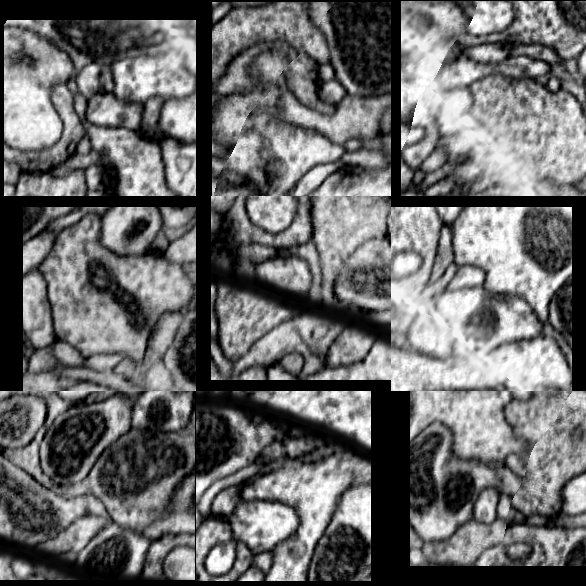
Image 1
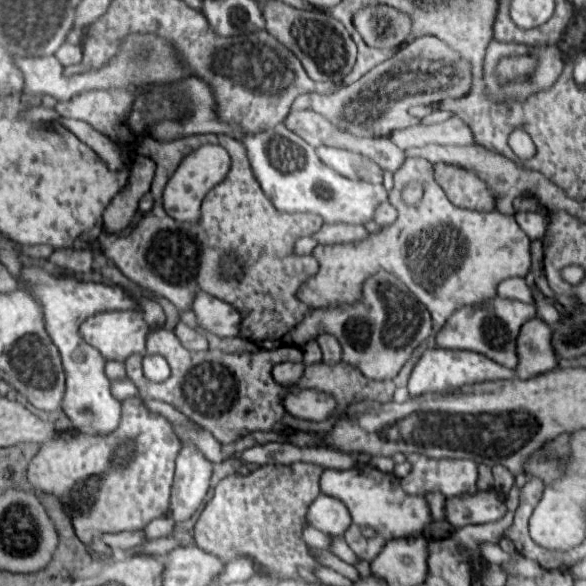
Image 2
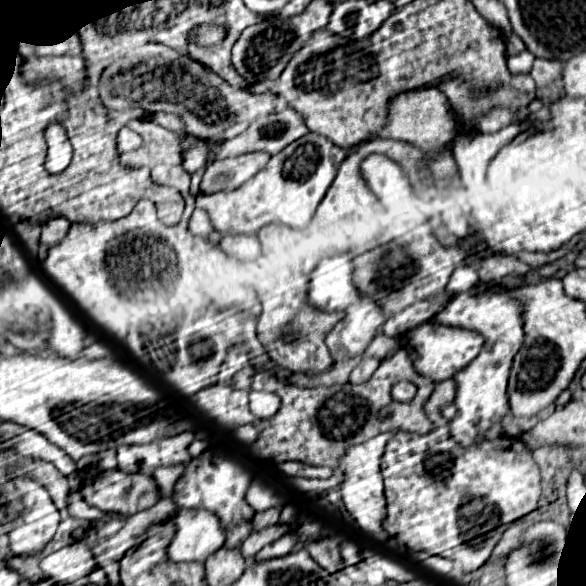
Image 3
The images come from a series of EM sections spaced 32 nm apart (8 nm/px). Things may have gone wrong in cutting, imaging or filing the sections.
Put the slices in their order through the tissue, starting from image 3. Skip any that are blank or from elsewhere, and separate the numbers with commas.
3, 2, 1

